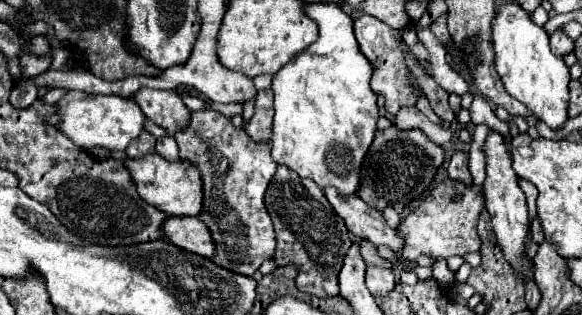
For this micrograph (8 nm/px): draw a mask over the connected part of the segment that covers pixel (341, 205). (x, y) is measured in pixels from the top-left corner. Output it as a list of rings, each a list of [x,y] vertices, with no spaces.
[[[332,186],[322,188],[324,196],[336,210],[336,214],[346,222],[346,228],[356,236],[356,238],[366,238],[372,244],[388,246],[394,252],[402,250],[402,238],[384,222],[382,214],[374,210],[372,206],[366,206],[358,196],[344,196],[338,194]]]

